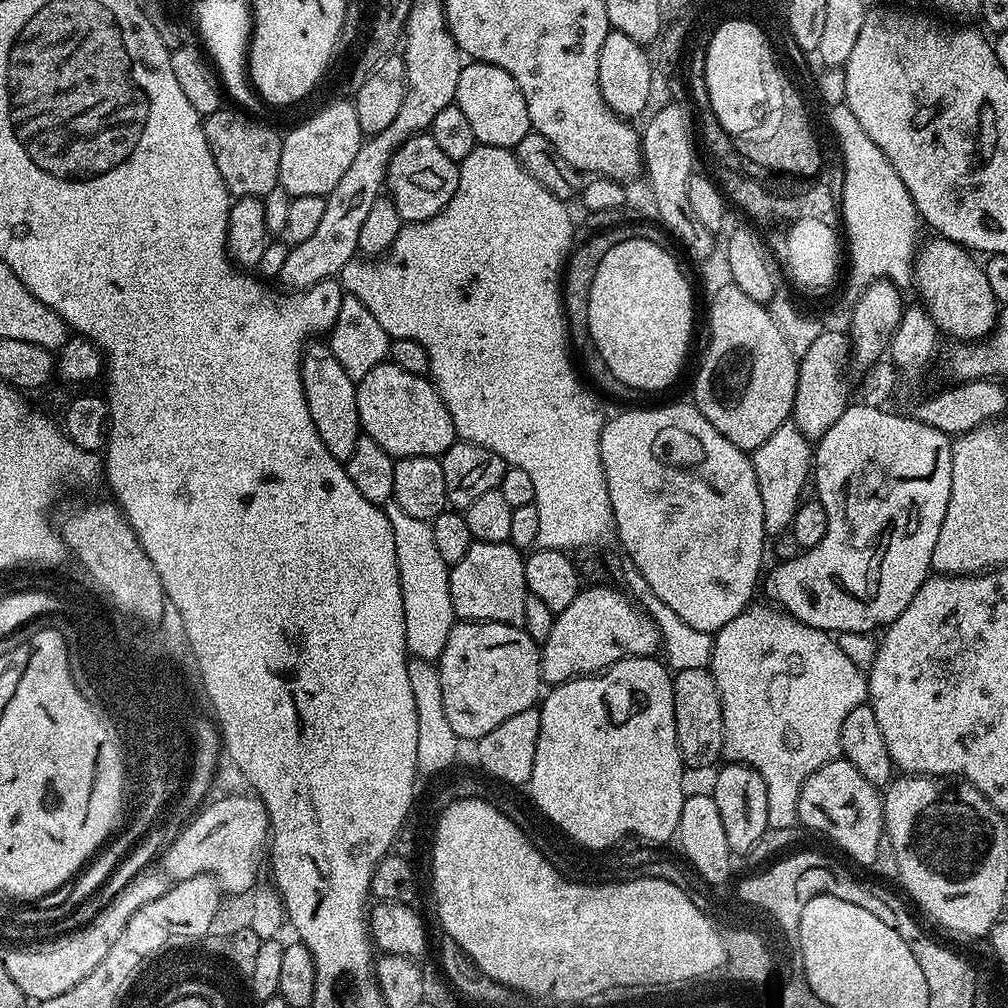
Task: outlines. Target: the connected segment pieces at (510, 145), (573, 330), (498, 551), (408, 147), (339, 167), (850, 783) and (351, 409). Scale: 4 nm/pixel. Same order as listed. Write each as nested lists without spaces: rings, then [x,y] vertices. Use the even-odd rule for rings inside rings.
[[[465,63],[458,74],[454,103],[460,107],[462,114],[466,114],[466,119],[474,129],[474,138],[480,144],[512,150],[532,128],[526,110],[526,98],[522,90],[518,90],[518,82],[514,82],[506,70],[493,64]]]
[[[625,222],[619,225],[619,228],[611,229],[605,236],[606,240],[600,241],[596,248],[591,248],[588,244],[577,243],[571,249],[570,255],[565,263],[562,273],[562,303],[564,306],[564,314],[566,317],[566,327],[570,333],[571,339],[574,341],[574,348],[580,351],[580,356],[584,359],[584,368],[588,371],[587,379],[597,384],[604,392],[609,392],[612,396],[617,396],[620,400],[628,400],[634,396],[633,389],[628,388],[622,382],[618,382],[618,378],[614,378],[614,374],[610,374],[610,366],[606,366],[606,362],[602,362],[602,354],[598,354],[598,350],[594,346],[592,336],[588,333],[588,303],[590,302],[590,286],[594,274],[598,270],[598,262],[602,262],[602,257],[606,255],[606,250],[610,250],[618,242],[623,240],[649,240],[655,244],[664,244],[666,232],[663,227],[652,224],[631,224]]]
[[[473,540],[462,562],[451,565],[450,602],[461,621],[485,620],[499,624],[523,625],[523,608],[529,596],[526,570],[521,549],[507,542],[482,542]]]
[[[430,134],[412,136],[392,156],[388,163],[387,191],[394,206],[398,206],[401,221],[415,222],[434,218],[454,198],[458,190],[460,170],[457,161],[446,158],[438,142]]]
[[[351,99],[336,100],[325,106],[321,112],[304,120],[289,136],[282,140],[282,158],[280,159],[280,183],[291,197],[314,194],[327,197],[338,186],[342,174],[350,162],[358,155],[362,143],[362,133],[358,126],[356,105]]]
[[[837,758],[826,762],[802,786],[802,794],[798,798],[799,823],[805,824],[808,828],[813,828],[816,832],[821,832],[828,840],[833,840],[846,855],[852,860],[864,866],[870,866],[875,860],[875,854],[878,851],[879,836],[884,834],[884,801],[882,799],[881,789],[870,786],[862,774],[858,774],[855,766],[850,766],[850,762],[843,758]]]
[[[312,342],[305,347],[304,359],[300,362],[306,406],[310,410],[310,418],[314,418],[314,430],[318,438],[322,438],[322,446],[330,450],[335,460],[347,462],[350,454],[354,454],[354,446],[358,446],[358,438],[362,435],[356,401],[357,381],[352,380],[349,374],[342,370],[341,363],[327,343],[316,343],[320,342]]]

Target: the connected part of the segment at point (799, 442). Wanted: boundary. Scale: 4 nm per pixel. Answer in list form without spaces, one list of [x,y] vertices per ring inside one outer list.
[[[795,422],[778,426],[762,446],[751,453],[754,474],[758,478],[758,494],[762,494],[762,514],[764,515],[764,531],[769,537],[780,536],[792,527],[792,519],[798,510],[804,486],[809,485],[810,473],[814,468],[813,445],[798,430]]]

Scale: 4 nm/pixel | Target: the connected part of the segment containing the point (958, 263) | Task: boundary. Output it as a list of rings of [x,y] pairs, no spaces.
[[[925,239],[919,245],[914,261],[914,288],[924,299],[924,311],[943,335],[945,332],[953,336],[953,341],[983,341],[995,329],[998,315],[998,301],[994,298],[994,290],[990,290],[990,282],[986,282],[984,264],[953,240],[932,239],[936,240]]]

